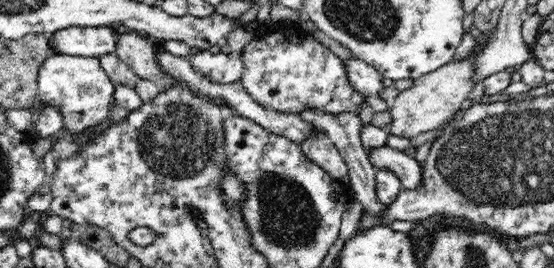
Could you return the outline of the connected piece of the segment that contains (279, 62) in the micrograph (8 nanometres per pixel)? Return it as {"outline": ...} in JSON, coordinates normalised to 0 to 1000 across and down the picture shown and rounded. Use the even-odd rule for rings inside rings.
{"outline":[[[507,82],[487,116],[458,131],[437,183],[439,243],[431,306],[471,403],[545,433],[552,414],[578,414],[594,433],[643,422],[661,384],[661,354],[634,313],[625,228],[606,209],[588,168],[549,116],[536,86]],[[505,123],[505,131],[495,131]]]}

